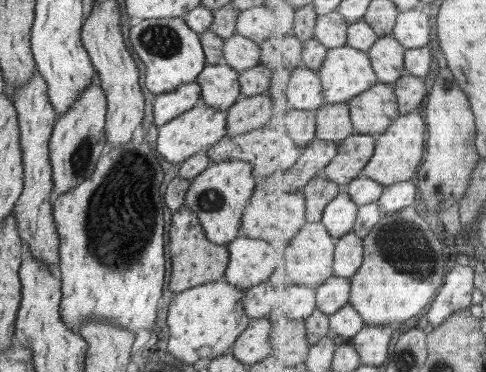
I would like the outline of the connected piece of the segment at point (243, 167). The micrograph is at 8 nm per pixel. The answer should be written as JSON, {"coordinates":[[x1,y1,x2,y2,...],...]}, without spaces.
{"coordinates":[[224,160,210,165,191,179,184,204,198,217,208,241,227,245,242,234,241,219,257,181,251,163,243,160]]}

